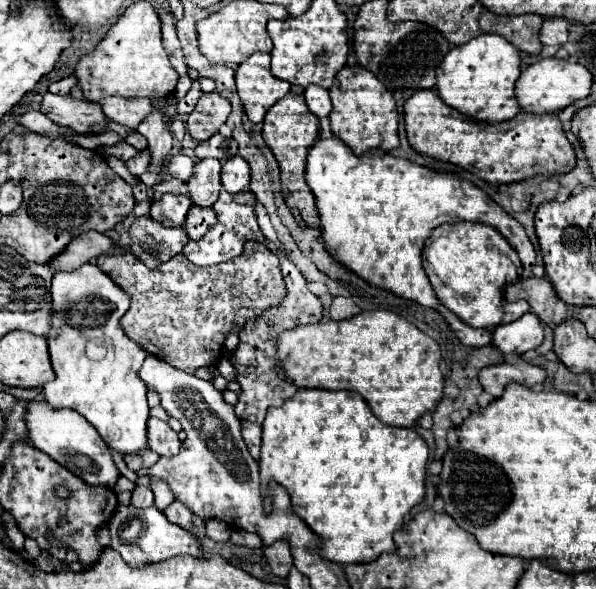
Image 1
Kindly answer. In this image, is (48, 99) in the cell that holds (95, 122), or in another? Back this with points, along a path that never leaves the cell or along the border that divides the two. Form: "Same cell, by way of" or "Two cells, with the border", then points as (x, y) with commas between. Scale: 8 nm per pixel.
Same cell, by way of (90, 120)

